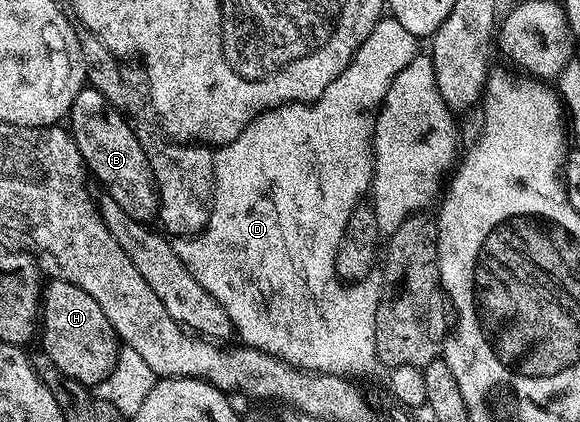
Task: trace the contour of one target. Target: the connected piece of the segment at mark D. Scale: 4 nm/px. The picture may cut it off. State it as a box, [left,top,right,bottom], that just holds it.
[172,17,455,374]

